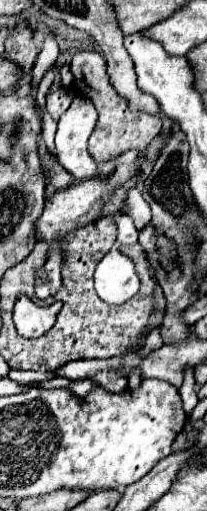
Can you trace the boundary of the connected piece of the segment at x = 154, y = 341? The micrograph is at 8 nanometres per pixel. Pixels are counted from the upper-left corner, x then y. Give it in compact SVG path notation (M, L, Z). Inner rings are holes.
M156 328L156 330L152 330L150 336L146 338L146 344L144 344L144 348L140 350L140 354L142 354L142 356L148 356L148 354L152 352L152 348L158 348L160 344L164 344L164 342L162 342L162 338L160 338L160 334L158 334L158 328Z

